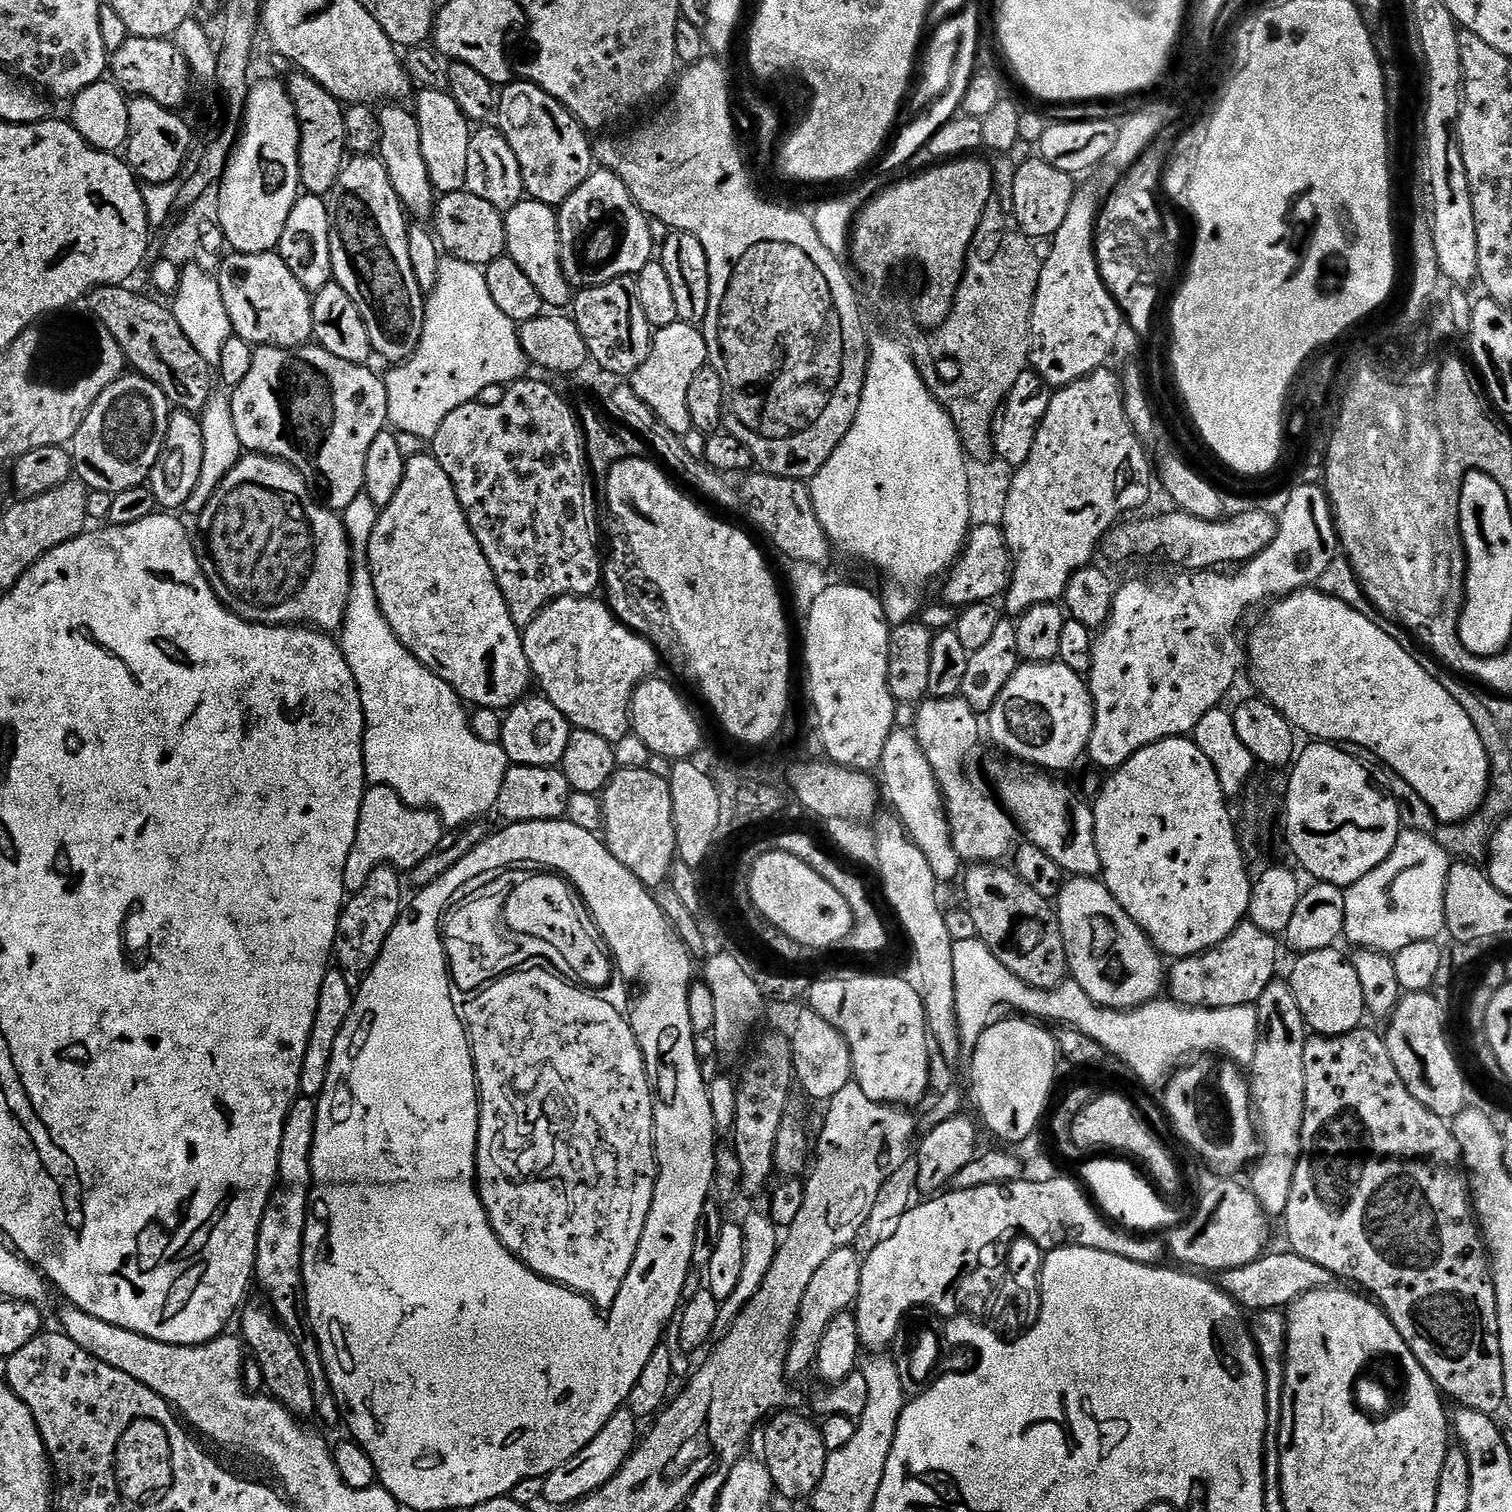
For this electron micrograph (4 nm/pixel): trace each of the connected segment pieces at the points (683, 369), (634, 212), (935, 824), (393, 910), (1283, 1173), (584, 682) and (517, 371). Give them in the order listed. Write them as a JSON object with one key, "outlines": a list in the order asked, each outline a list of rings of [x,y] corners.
{"outlines":[[[[677,322],[665,328],[655,329],[650,354],[646,362],[642,362],[642,366],[638,366],[638,370],[632,373],[630,386],[634,394],[638,394],[638,398],[642,398],[646,406],[650,406],[650,410],[654,410],[654,414],[662,422],[662,426],[666,426],[666,430],[674,430],[674,434],[683,438],[693,427],[690,422],[690,406],[686,406],[686,394],[690,391],[690,382],[694,382],[694,374],[698,374],[698,370],[702,370],[707,364],[708,351],[703,331],[697,325]]],[[[607,170],[593,171],[590,178],[586,178],[586,182],[582,182],[582,186],[578,186],[578,190],[574,190],[574,194],[570,194],[570,198],[566,198],[564,204],[559,205],[558,215],[558,234],[560,235],[560,261],[562,262],[562,274],[566,274],[566,278],[571,282],[573,289],[593,288],[594,286],[602,286],[606,282],[616,280],[620,276],[635,276],[642,270],[642,266],[646,266],[654,259],[654,244],[652,248],[652,228],[649,217],[644,215],[644,211],[636,205],[634,198],[630,194],[630,190],[626,190],[626,186],[622,182],[622,178],[618,178],[613,172]]],[[[893,729],[883,750],[878,772],[882,774],[882,778],[880,777],[882,790],[891,802],[889,804],[891,809],[903,822],[908,836],[922,850],[922,854],[925,854],[936,880],[944,884],[955,877],[957,879],[962,870],[962,861],[954,850],[944,795],[941,794],[933,767],[930,766],[929,759],[926,758],[921,744],[917,742],[916,735],[911,729]]],[[[388,864],[375,868],[370,878],[366,878],[366,886],[362,886],[362,890],[358,890],[340,911],[334,964],[340,969],[342,978],[346,978],[346,986],[350,986],[353,990],[359,988],[360,983],[370,974],[378,954],[382,954],[382,946],[390,930],[394,930],[398,922],[402,911],[400,880],[402,884],[401,873]]],[[[1277,978],[1262,990],[1262,998],[1256,1004],[1258,1010],[1258,1046],[1250,1065],[1252,1076],[1247,1077],[1249,1088],[1252,1090],[1251,1107],[1254,1109],[1254,1120],[1258,1125],[1258,1159],[1251,1169],[1252,1180],[1250,1187],[1258,1202],[1264,1207],[1269,1217],[1283,1217],[1294,1182],[1296,1167],[1300,1161],[1302,1150],[1302,1122],[1306,1106],[1306,1042],[1310,1029],[1304,1023],[1302,1010],[1298,1010],[1298,998],[1294,998],[1294,990],[1287,979]]],[[[560,596],[551,600],[523,629],[522,635],[538,688],[540,684],[539,691],[562,710],[573,729],[590,730],[590,734],[598,734],[616,744],[630,735],[632,695],[642,681],[653,675],[652,663],[658,660],[658,653],[652,643],[621,624],[603,599],[596,599],[592,596]]],[[[445,255],[439,262],[438,282],[425,299],[419,345],[407,360],[391,368],[394,369],[384,376],[389,423],[397,431],[409,432],[428,442],[448,414],[452,414],[459,406],[479,399],[482,390],[489,386],[507,386],[523,379],[529,373],[527,370],[530,370],[530,365],[521,348],[518,326],[495,305],[483,269],[479,265]]]]}

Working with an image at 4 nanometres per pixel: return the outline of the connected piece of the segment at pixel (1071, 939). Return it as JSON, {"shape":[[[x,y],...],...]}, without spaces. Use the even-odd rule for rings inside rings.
{"shape":[[[1072,876],[1065,879],[1062,890],[1056,895],[1054,907],[1066,942],[1068,970],[1071,979],[1086,990],[1094,1002],[1103,1008],[1137,1008],[1157,999],[1166,988],[1166,960],[1160,951],[1152,945],[1152,939],[1118,906],[1114,894],[1104,884],[1103,879],[1090,876]]]}

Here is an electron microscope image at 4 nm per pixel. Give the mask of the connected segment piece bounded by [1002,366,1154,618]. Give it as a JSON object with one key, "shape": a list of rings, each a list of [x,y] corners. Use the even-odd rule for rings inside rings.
{"shape":[[[1108,366],[1099,368],[1091,372],[1089,376],[1083,376],[1078,382],[1070,382],[1064,388],[1057,388],[1053,391],[1052,401],[1046,410],[1046,418],[1042,418],[1042,426],[1038,426],[1038,434],[1034,438],[1034,450],[1030,450],[1030,458],[1026,458],[1023,466],[1013,471],[1010,498],[1006,498],[1006,514],[1002,525],[1006,546],[1012,552],[1012,581],[1002,600],[1003,611],[1009,617],[1019,618],[1030,611],[1036,604],[1054,604],[1063,601],[1064,591],[1067,588],[1067,583],[1070,582],[1071,576],[1076,571],[1080,571],[1093,563],[1094,558],[1092,558],[1092,555],[1098,552],[1104,535],[1111,528],[1116,527],[1121,518],[1132,514],[1127,514],[1127,512],[1142,507],[1147,502],[1148,495],[1152,492],[1152,480],[1154,484],[1153,465],[1152,468],[1148,465],[1148,456],[1144,453],[1145,445],[1140,437],[1136,435],[1135,430],[1132,429],[1132,423],[1126,418],[1121,377],[1119,375],[1116,377],[1110,369],[1111,367]]]}

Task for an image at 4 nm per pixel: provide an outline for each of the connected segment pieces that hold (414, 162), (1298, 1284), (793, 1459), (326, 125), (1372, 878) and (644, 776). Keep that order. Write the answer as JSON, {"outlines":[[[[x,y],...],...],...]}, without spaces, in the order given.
{"outlines":[[[[388,102],[379,109],[380,146],[379,159],[386,166],[386,174],[390,174],[390,182],[398,194],[401,204],[415,219],[420,222],[431,217],[438,193],[430,182],[430,170],[426,170],[426,162],[422,159],[422,134],[418,130],[415,111],[404,109],[400,102]]],[[[1269,1251],[1246,1266],[1234,1266],[1230,1270],[1219,1273],[1220,1289],[1230,1298],[1234,1298],[1234,1302],[1240,1305],[1241,1309],[1255,1314],[1271,1308],[1287,1309],[1288,1305],[1293,1304],[1298,1298],[1302,1298],[1302,1294],[1331,1285],[1334,1277],[1328,1270],[1315,1265],[1314,1262],[1307,1261],[1294,1251],[1283,1251]]],[[[792,1410],[777,1411],[763,1425],[765,1428],[762,1459],[770,1470],[772,1487],[779,1495],[781,1492],[788,1500],[807,1501],[818,1482],[822,1482],[829,1453],[826,1450],[826,1442],[822,1442],[820,1424],[815,1419],[807,1420],[796,1412],[788,1411]]],[[[295,75],[287,77],[286,87],[292,96],[300,123],[300,183],[305,193],[324,198],[338,182],[338,174],[343,170],[349,155],[345,105],[335,100],[318,82],[314,82],[314,78]]],[[[1401,831],[1394,850],[1366,878],[1354,882],[1344,893],[1346,898],[1346,918],[1343,939],[1349,940],[1356,948],[1373,948],[1376,952],[1394,954],[1410,942],[1436,940],[1444,926],[1444,891],[1450,867],[1448,851],[1427,832]]],[[[617,768],[600,796],[604,811],[602,839],[604,844],[634,874],[645,888],[655,890],[669,879],[676,854],[674,802],[670,798],[668,781],[650,774],[650,770]]]]}

